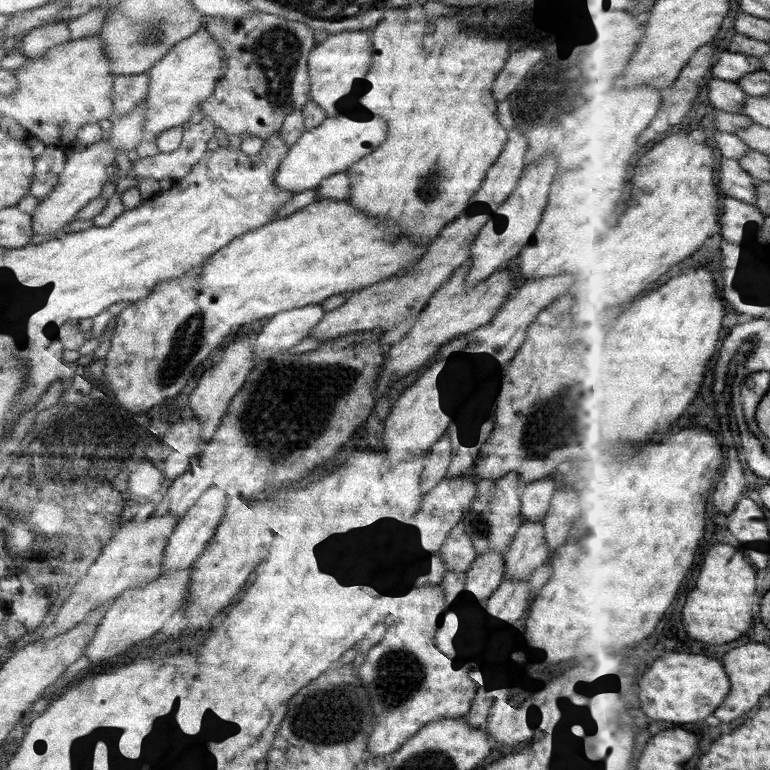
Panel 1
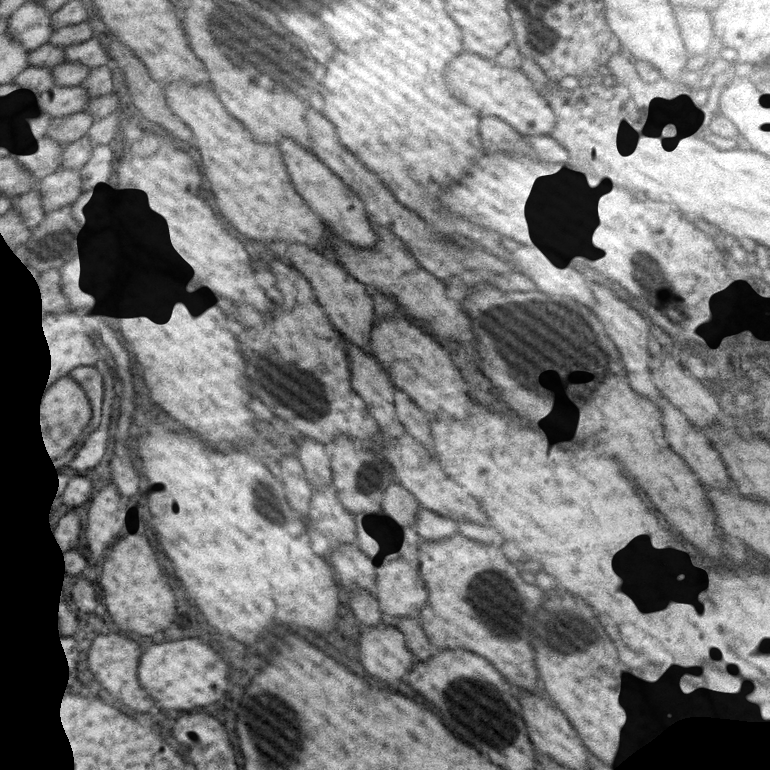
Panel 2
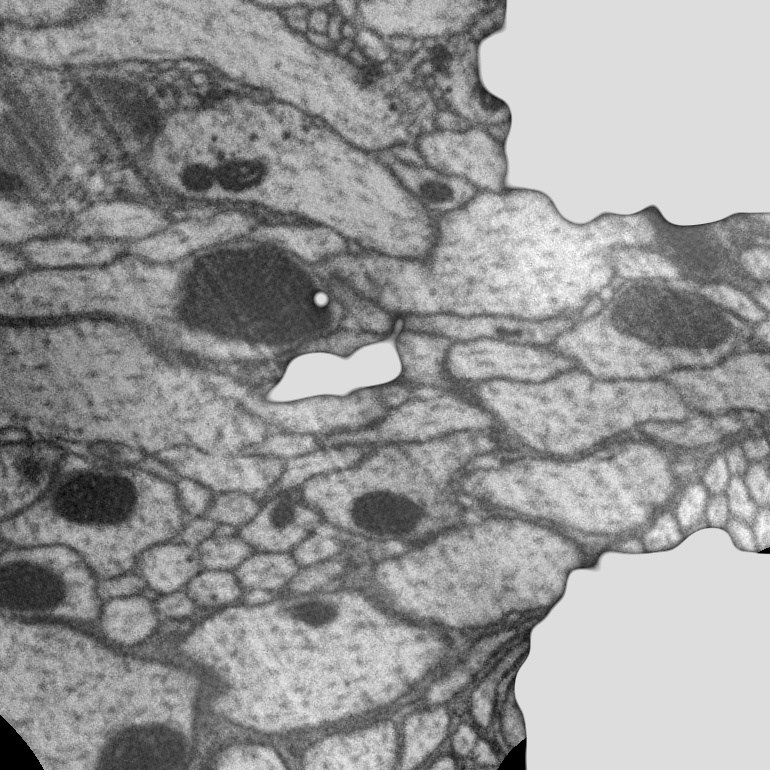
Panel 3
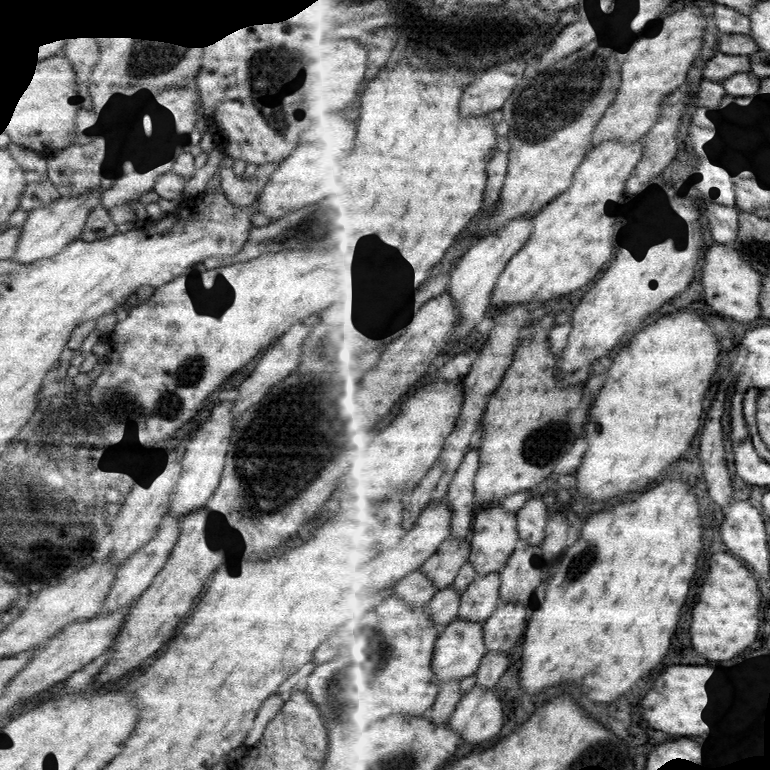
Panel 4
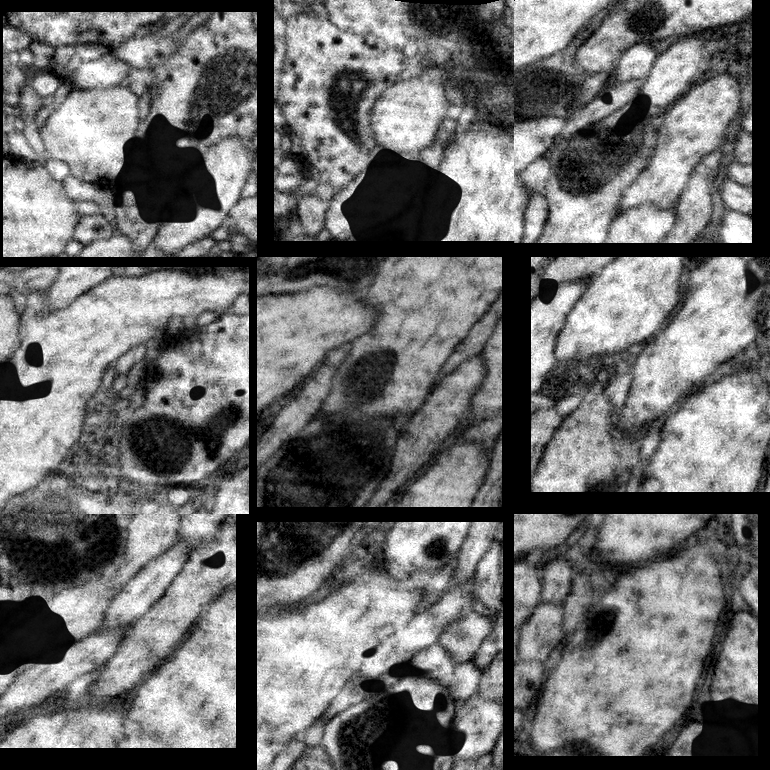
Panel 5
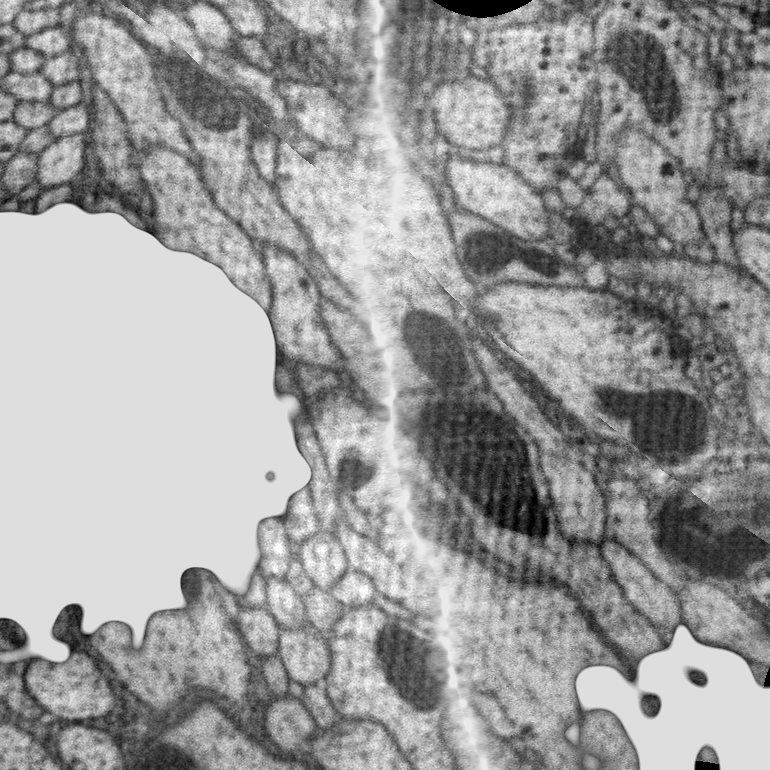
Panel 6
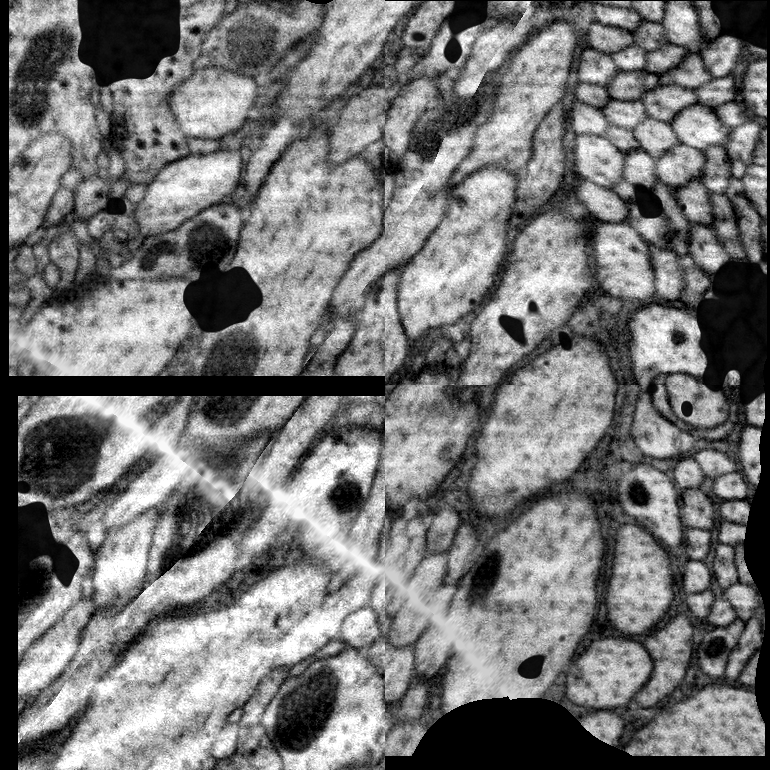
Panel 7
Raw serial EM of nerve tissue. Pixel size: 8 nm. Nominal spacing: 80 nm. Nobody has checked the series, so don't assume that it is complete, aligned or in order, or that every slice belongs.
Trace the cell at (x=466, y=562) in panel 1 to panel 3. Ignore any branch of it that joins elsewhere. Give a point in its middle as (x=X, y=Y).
(x=237, y=509)

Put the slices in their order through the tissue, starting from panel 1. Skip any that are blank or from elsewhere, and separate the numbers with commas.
1, 2, 3, 4, 5, 6, 7

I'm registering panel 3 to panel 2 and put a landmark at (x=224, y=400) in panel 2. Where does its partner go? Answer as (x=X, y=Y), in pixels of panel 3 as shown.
(x=437, y=575)

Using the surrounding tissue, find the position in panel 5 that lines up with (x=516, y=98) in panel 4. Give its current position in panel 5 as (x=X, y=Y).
(x=562, y=148)

